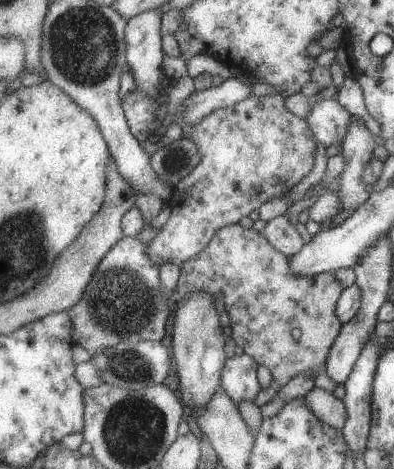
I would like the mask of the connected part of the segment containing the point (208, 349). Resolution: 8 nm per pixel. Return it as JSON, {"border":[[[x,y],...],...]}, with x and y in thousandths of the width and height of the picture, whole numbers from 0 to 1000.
{"border":[[[492,620],[477,642],[444,646],[437,757],[457,806],[462,859],[472,859],[472,868],[482,868],[485,874],[518,868],[563,819],[563,791],[576,765],[569,753],[574,721],[548,665],[546,644],[538,629],[528,629],[523,620]]]}

